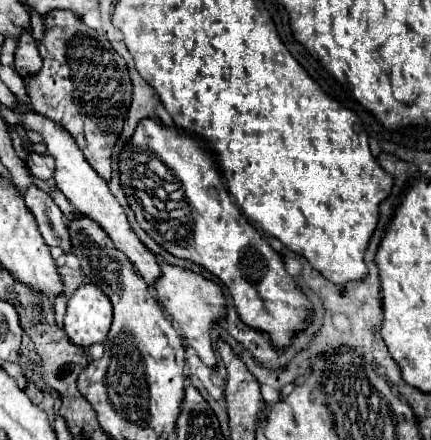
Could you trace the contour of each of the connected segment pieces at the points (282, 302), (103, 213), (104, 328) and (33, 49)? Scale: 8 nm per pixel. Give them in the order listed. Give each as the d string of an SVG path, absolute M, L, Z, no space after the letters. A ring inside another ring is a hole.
M144 119L120 157L120 179L140 227L158 245L174 257L192 261L216 275L232 293L236 311L248 327L268 333L276 351L290 347L292 337L306 329L312 305L296 285L294 277L286 273L282 257L238 211L224 187L212 153L200 139L190 137L180 129L168 129L160 121ZM146 153L160 159L180 181L184 191L182 201L162 201L154 195L152 171L150 167L140 165L140 155Z
M22 103L18 105L16 113L24 117L24 127L28 131L34 131L34 133L38 133L38 135L44 137L44 143L48 147L48 153L56 159L54 181L56 181L58 189L66 195L66 199L72 203L72 207L80 215L86 215L92 221L96 221L108 233L108 237L114 241L114 245L130 259L130 263L136 265L136 269L140 271L140 275L144 277L144 281L152 287L156 283L156 279L158 279L158 273L160 273L156 255L138 239L138 235L134 233L134 229L130 227L130 223L126 219L126 213L124 213L122 205L112 197L106 181L88 165L88 161L84 159L82 151L74 143L74 139L70 139L70 135L64 133L62 127L58 129L58 125L54 125L54 121L50 121L48 117L42 117L40 113L34 113L34 111L26 111L26 107Z
M82 285L70 295L64 315L64 329L70 343L84 349L94 343L104 343L110 325L110 299L96 285Z
M24 33L20 39L18 39L18 47L14 51L14 57L16 57L16 63L14 63L14 69L18 71L18 75L22 79L26 77L34 77L40 73L42 69L42 57L38 53L38 47L36 47L36 41L32 39L32 33Z

